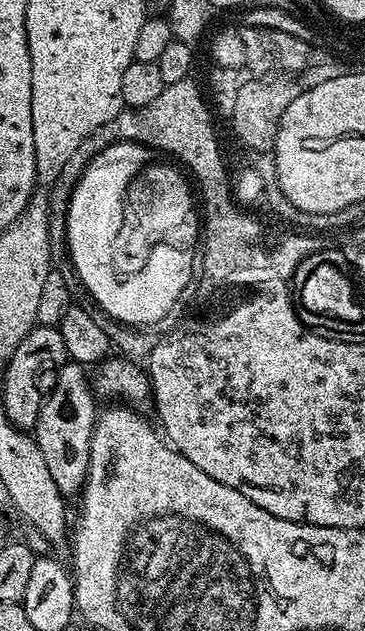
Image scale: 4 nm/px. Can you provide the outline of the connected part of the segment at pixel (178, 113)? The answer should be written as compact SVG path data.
M192 77L179 80L179 84L165 86L163 92L151 104L122 108L115 120L107 120L68 158L67 164L59 171L59 176L48 187L49 195L49 252L50 255L64 255L67 250L65 220L69 216L69 201L73 189L79 184L83 172L95 160L100 150L106 150L117 142L137 142L141 146L151 146L154 150L172 156L190 175L197 174L201 205L201 252L199 258L200 280L215 282L244 282L248 287L269 285L270 282L288 281L294 271L302 265L319 246L311 234L297 234L285 240L289 246L276 251L267 245L259 228L260 221L254 217L247 220L248 213L239 214L231 185L231 174L225 171L225 158L213 131L213 118L209 106L201 99L201 90L193 83Z

